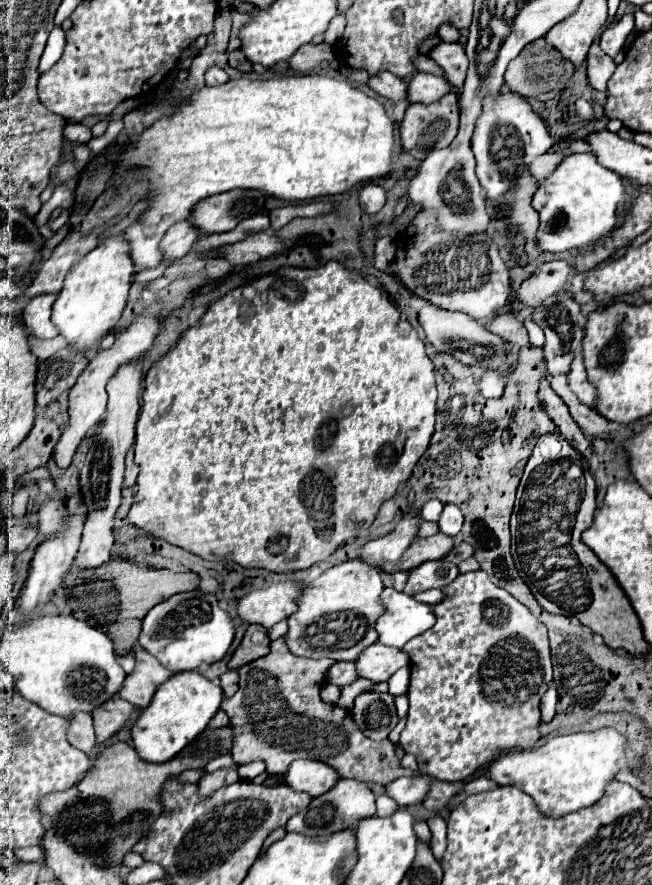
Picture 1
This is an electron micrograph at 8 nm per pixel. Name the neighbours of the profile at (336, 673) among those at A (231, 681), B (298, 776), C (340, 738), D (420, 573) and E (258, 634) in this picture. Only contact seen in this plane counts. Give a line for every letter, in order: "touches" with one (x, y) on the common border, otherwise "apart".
A: apart
B: apart
C: touches (327, 670)
D: apart
E: apart

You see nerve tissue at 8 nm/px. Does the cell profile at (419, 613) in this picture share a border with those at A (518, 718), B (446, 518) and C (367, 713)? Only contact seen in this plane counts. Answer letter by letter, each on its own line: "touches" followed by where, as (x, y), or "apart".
A: touches (425, 630)
B: apart
C: apart

